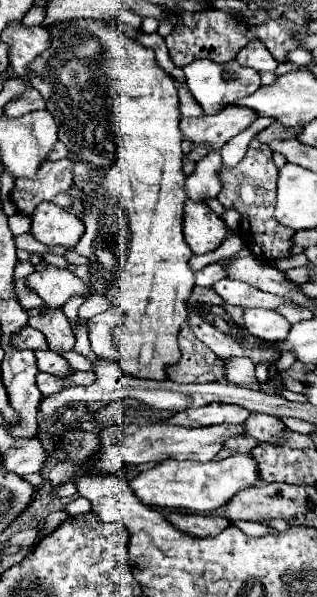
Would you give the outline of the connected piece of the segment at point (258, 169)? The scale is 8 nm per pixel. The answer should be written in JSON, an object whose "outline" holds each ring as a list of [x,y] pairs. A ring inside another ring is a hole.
{"outline":[[[251,141],[247,155],[235,165],[235,167],[221,167],[219,171],[221,177],[221,193],[219,201],[227,209],[237,209],[241,213],[241,223],[239,223],[239,237],[243,243],[257,255],[259,259],[279,259],[289,255],[291,235],[295,233],[289,227],[283,227],[275,221],[273,209],[275,209],[275,187],[277,187],[277,167],[273,165],[271,149],[265,147],[259,141]]]}

